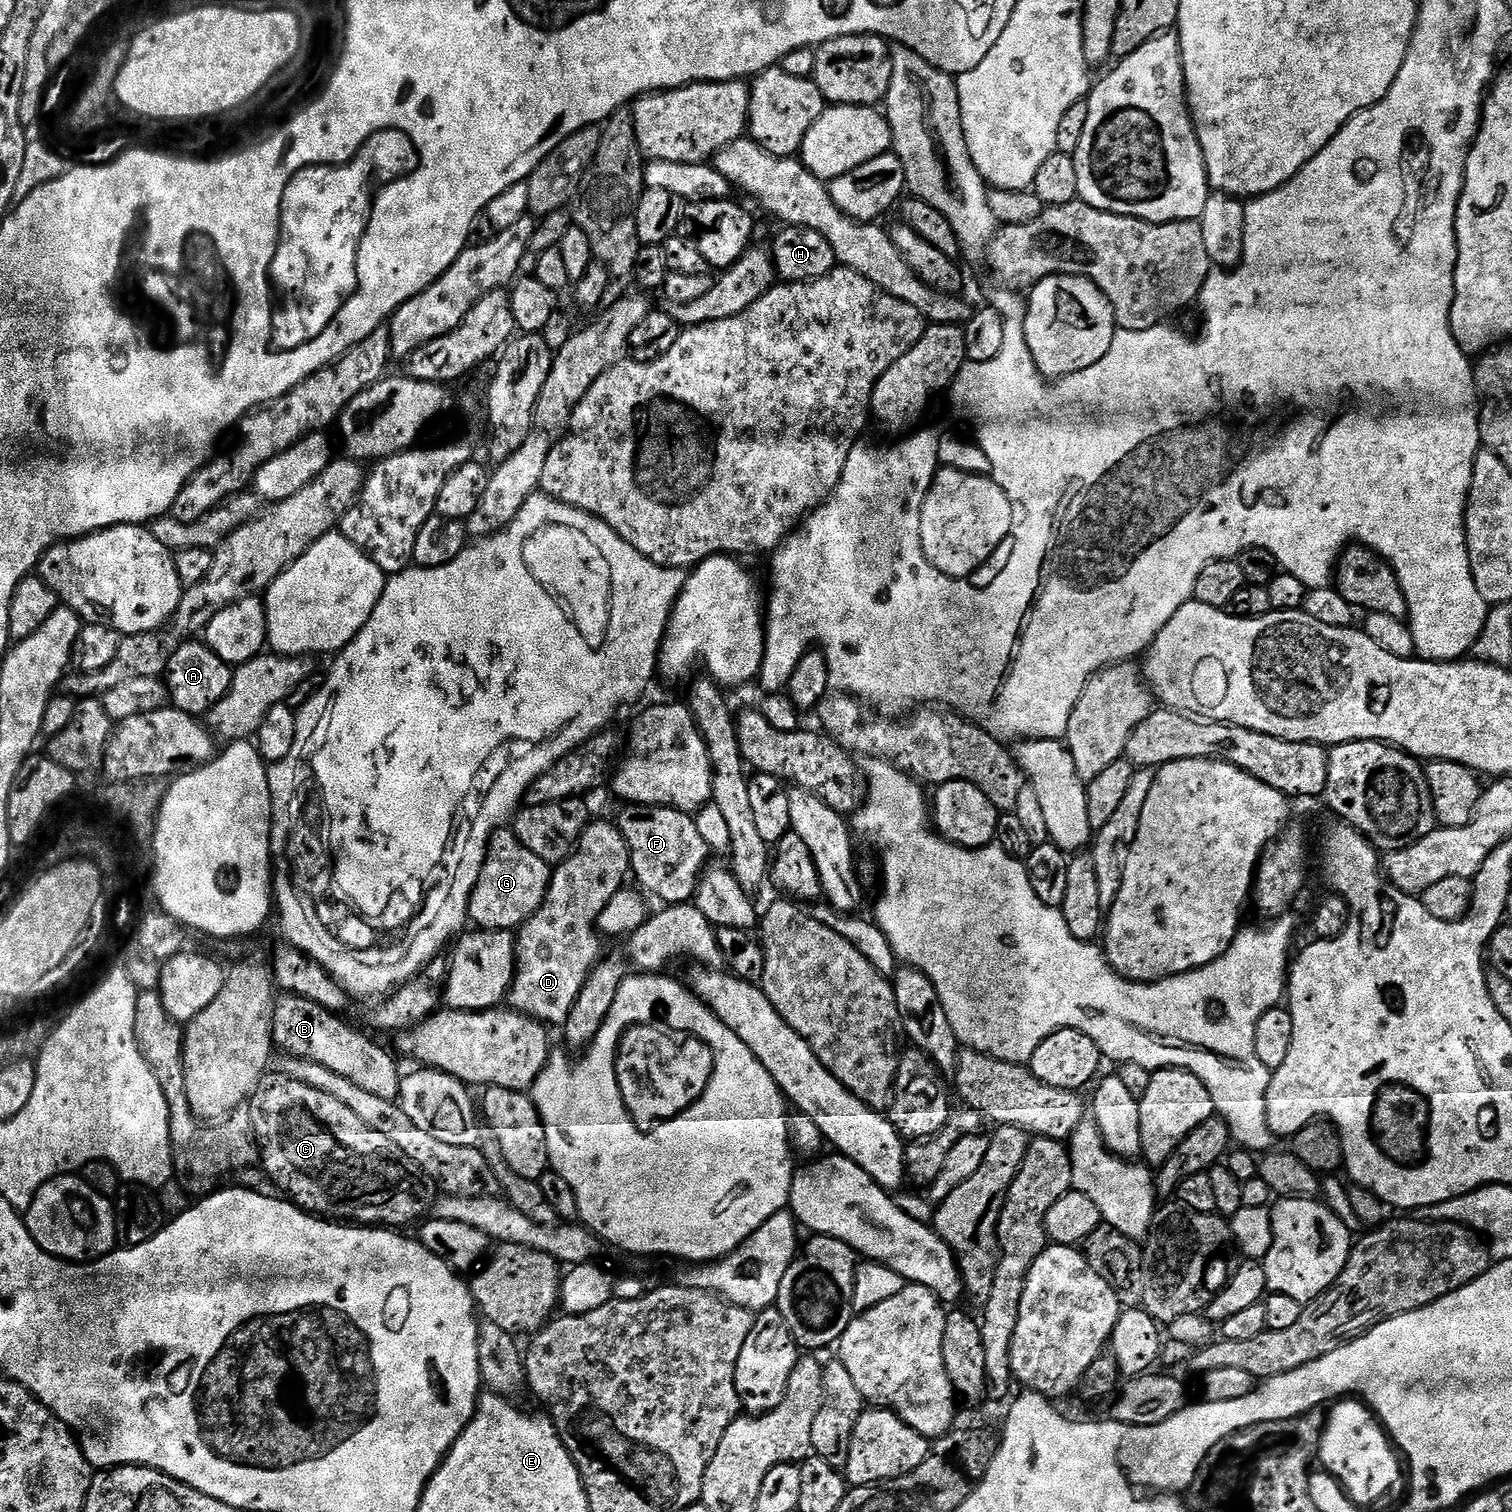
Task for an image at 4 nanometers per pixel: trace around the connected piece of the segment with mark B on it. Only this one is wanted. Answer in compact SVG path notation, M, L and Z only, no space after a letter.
M293 994L280 997L272 1005L272 1042L281 1053L318 1062L318 1066L326 1066L326 1070L334 1070L334 1074L350 1078L350 1082L366 1090L366 1094L378 1094L378 1098L389 1102L399 1097L402 1072L396 1069L391 1051L388 1053L379 1048L362 1033L339 1020L342 1019L339 1015L306 997Z

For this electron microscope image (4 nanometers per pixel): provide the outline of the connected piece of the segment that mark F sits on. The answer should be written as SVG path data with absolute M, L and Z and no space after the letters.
M628 806L618 819L618 827L632 854L631 875L652 896L665 905L693 899L698 877L705 871L704 859L710 856L698 834L695 819L687 812L663 806Z

